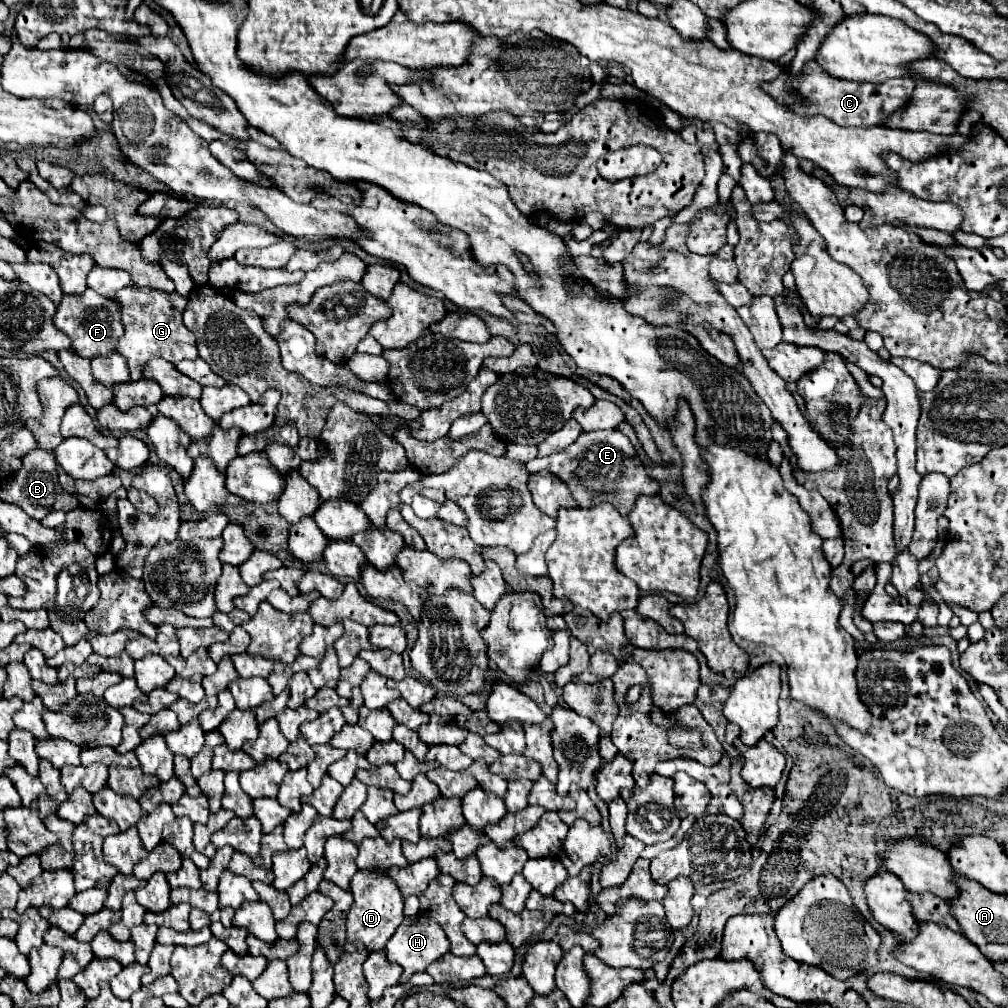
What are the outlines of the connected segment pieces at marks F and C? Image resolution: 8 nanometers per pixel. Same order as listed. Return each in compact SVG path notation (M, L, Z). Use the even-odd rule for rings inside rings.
M86 289L82 295L64 295L54 315L54 325L72 339L72 349L76 355L94 359L116 351L118 339L122 337L122 307L118 307L114 299Z
M816 61L806 63L806 67L802 69L802 75L798 79L794 79L790 73L784 73L778 79L774 79L772 83L762 83L762 89L768 91L778 103L786 103L786 105L794 107L794 111L806 113L806 115L822 113L822 115L834 119L834 123L838 123L842 127L876 127L876 125L884 125L884 121L892 113L896 113L896 111L906 107L914 87L916 85L914 85L912 77L888 79L888 81L876 83L876 85L874 83L842 81L842 79L836 79L836 77L828 75L826 71L822 71L822 67ZM790 89L800 91L800 95L808 103L802 105L798 99L794 99L790 95Z

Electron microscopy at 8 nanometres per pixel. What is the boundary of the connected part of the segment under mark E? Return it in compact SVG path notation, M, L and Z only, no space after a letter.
M618 429L582 433L576 439L576 443L572 443L564 451L528 461L526 469L530 473L548 469L550 473L558 475L558 479L562 479L570 487L580 507L594 507L598 503L608 501L620 511L620 515L628 515L632 511L636 497L642 495L642 485L644 485L644 495L658 493L658 483L646 475L632 443L628 443L626 435Z

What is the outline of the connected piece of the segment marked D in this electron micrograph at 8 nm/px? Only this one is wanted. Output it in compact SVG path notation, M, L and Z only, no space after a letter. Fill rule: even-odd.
M356 873L350 881L350 891L354 895L354 903L348 911L348 941L362 941L366 951L382 951L386 941L392 937L396 927L404 919L404 899L398 893L398 887L388 877L374 877L372 873Z

